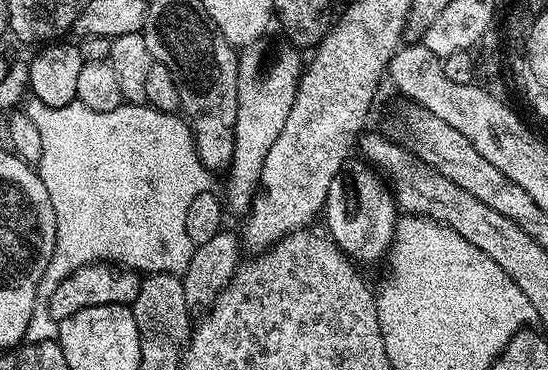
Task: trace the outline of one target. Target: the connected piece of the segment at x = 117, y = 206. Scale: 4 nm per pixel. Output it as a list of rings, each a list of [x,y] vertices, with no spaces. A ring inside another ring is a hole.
[[[34,97],[27,101],[26,112],[42,138],[38,173],[42,184],[46,184],[46,192],[50,192],[56,221],[54,252],[50,264],[46,264],[46,272],[42,272],[39,297],[46,300],[54,296],[54,288],[58,288],[70,272],[91,262],[111,262],[144,276],[183,276],[194,249],[190,236],[186,236],[186,208],[190,208],[194,196],[214,186],[213,175],[196,154],[187,121],[179,113],[164,114],[140,104],[125,104],[114,108],[114,112],[94,112],[94,108],[86,108],[86,104],[78,101],[62,108],[50,108]]]

